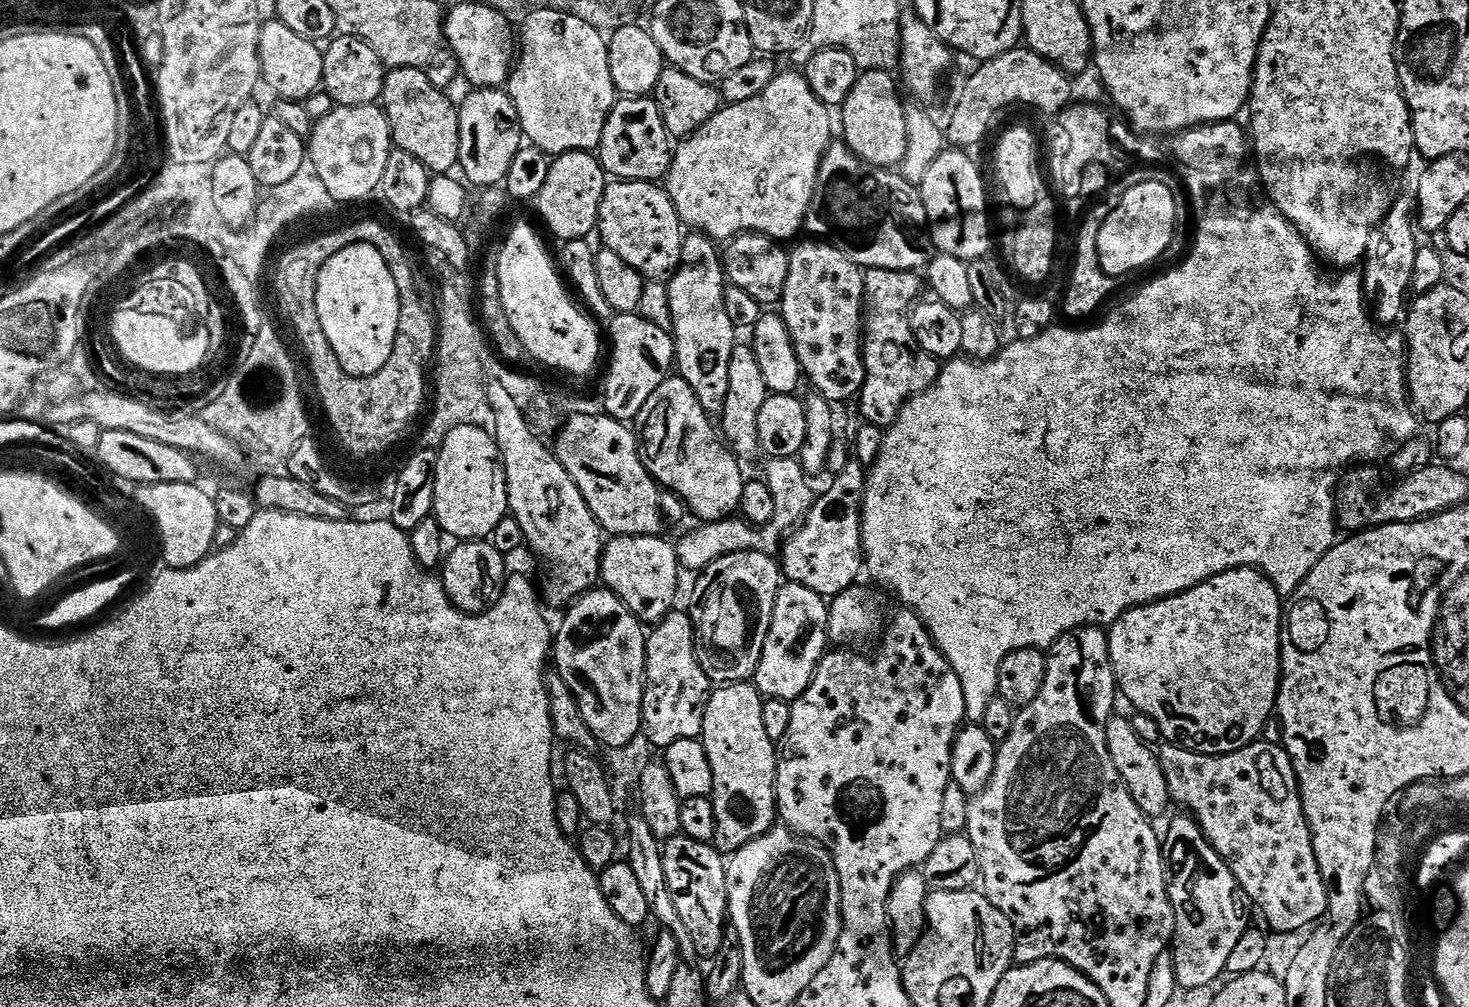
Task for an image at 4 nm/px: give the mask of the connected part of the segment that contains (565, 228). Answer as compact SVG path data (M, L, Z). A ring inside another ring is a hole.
M567 152L555 157L549 166L546 184L534 199L544 224L560 242L587 239L600 223L602 194L606 187L606 173L592 152Z

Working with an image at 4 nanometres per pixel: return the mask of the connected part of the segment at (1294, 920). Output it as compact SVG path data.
M1257 742L1246 746L1237 752L1231 752L1225 756L1203 756L1197 752L1191 752L1185 748L1177 748L1176 745L1165 743L1159 749L1160 765L1168 779L1168 789L1175 803L1180 803L1181 809L1187 810L1194 817L1197 824L1200 825L1204 836L1214 846L1214 850L1219 856L1228 863L1230 870L1234 874L1234 878L1240 884L1240 890L1248 897L1249 901L1258 911L1264 915L1264 920L1270 927L1276 931L1276 934L1290 933L1298 931L1302 926L1315 925L1324 919L1328 910L1328 898L1330 889L1322 878L1322 870L1318 870L1318 858L1314 854L1314 842L1312 841L1312 831L1308 825L1308 819L1304 813L1302 806L1302 798L1300 797L1300 784L1296 780L1296 771L1292 765L1292 760L1288 756L1286 749L1279 743L1264 744L1265 742Z

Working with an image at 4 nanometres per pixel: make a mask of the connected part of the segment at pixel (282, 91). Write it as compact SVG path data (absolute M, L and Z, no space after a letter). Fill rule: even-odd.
M269 18L261 23L258 58L263 83L268 83L269 90L276 98L303 102L321 91L324 83L324 54L321 45L294 34L294 30L290 30L290 26L280 20Z

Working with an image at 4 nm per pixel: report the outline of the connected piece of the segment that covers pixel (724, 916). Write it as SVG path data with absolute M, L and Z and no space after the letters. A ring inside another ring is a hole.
M683 834L663 845L666 884L670 898L682 918L683 935L688 935L692 948L708 962L722 945L725 928L730 924L728 891L726 890L726 860L712 844L703 844Z

